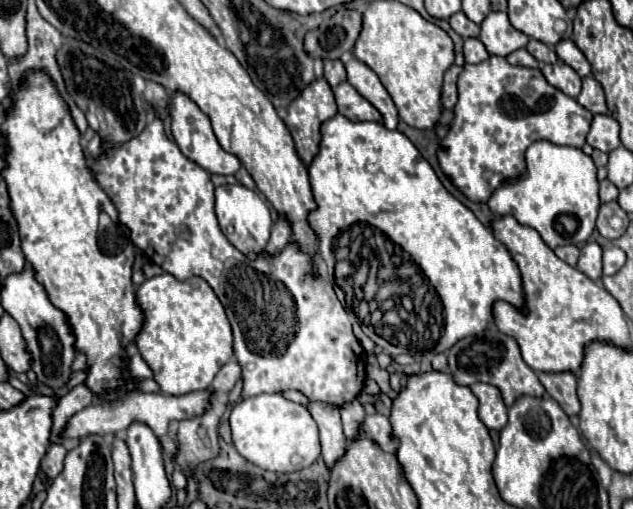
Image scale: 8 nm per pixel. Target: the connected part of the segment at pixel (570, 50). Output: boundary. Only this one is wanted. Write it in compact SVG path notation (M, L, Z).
M562 40L556 44L556 54L558 58L568 64L572 70L576 70L576 74L580 78L588 76L590 74L590 64L586 60L586 56L578 50L578 46L572 42L572 40Z

